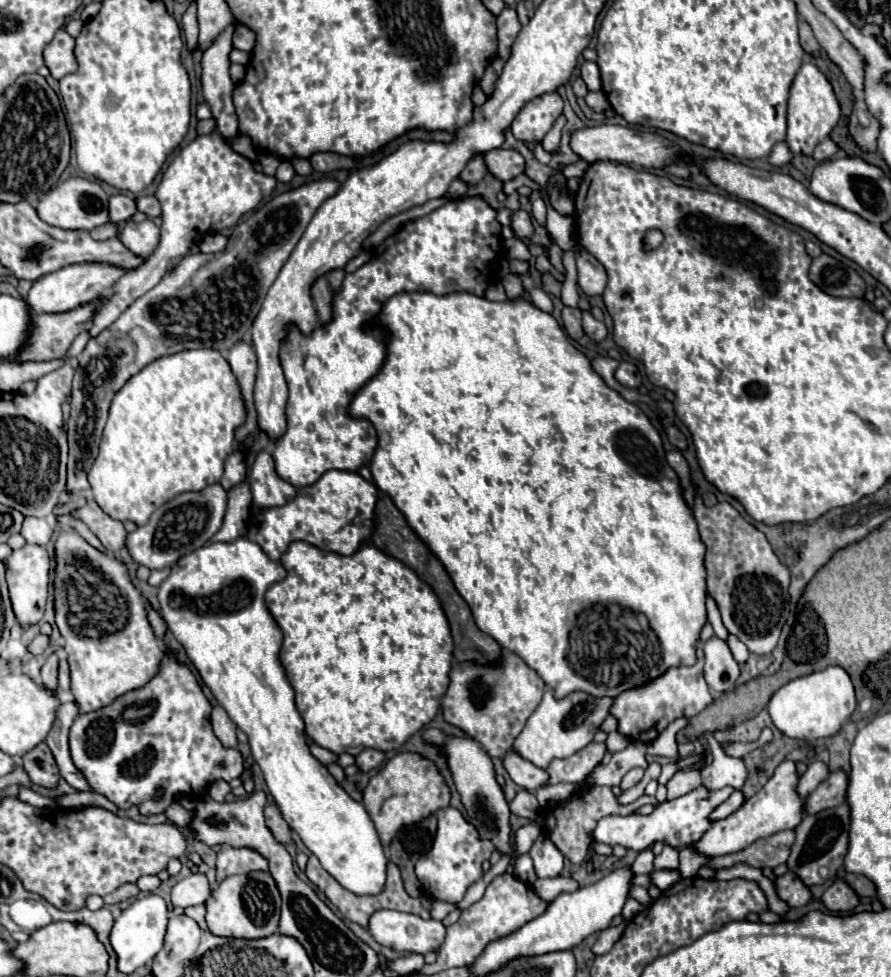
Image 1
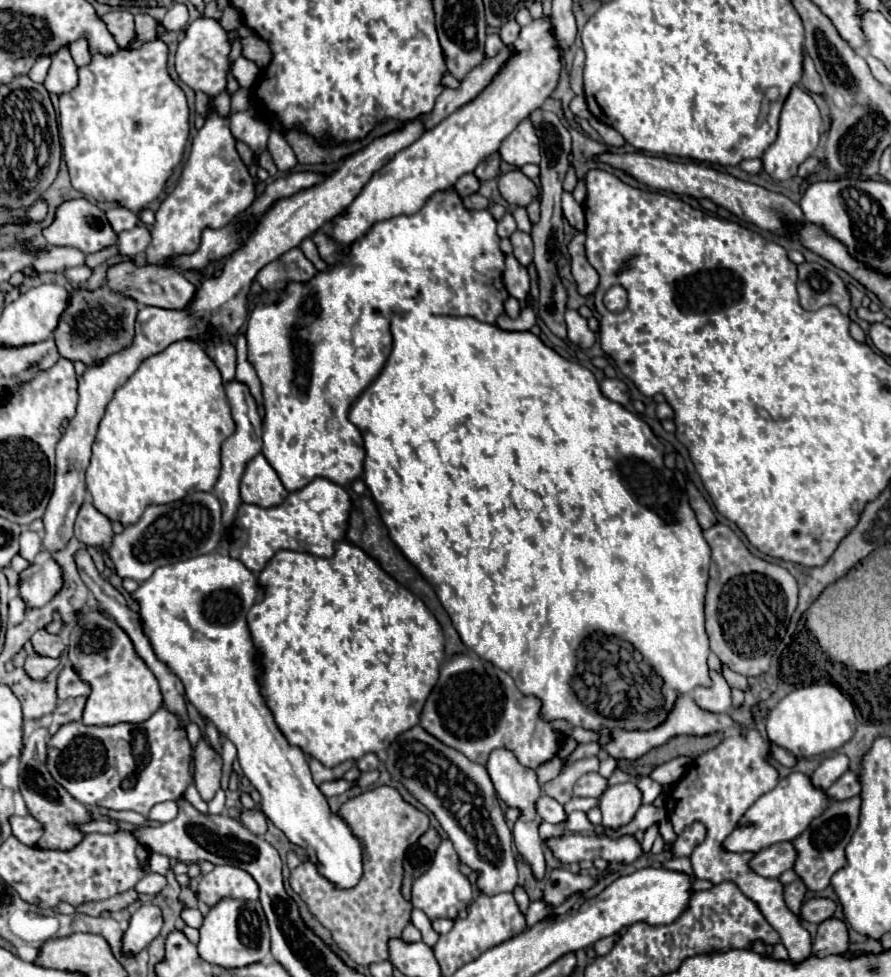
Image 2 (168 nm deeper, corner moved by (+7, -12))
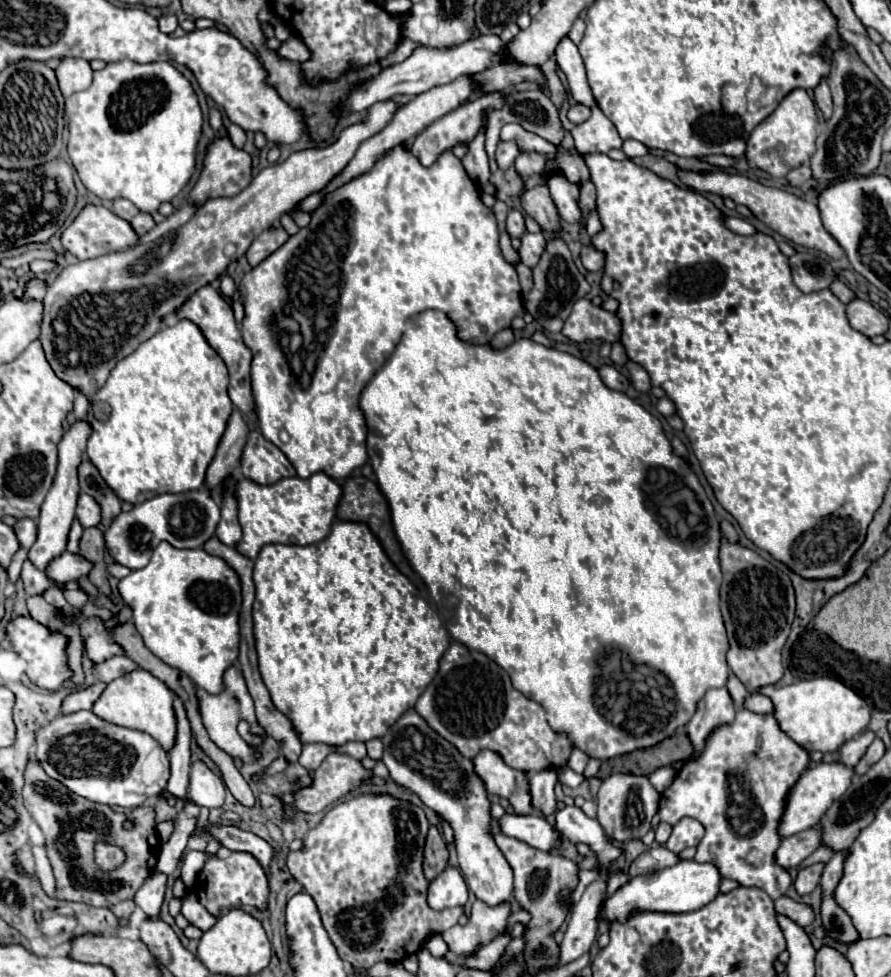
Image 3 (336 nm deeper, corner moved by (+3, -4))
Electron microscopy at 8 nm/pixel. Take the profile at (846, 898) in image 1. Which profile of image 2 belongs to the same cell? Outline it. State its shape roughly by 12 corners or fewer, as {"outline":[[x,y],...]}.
{"outline":[[828,918],[818,924],[812,954],[844,954],[848,926]]}

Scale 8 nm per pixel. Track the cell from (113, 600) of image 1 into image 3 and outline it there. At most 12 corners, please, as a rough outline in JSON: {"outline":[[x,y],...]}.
{"outline":[[140,668],[110,682],[92,712],[176,740],[174,694]]}

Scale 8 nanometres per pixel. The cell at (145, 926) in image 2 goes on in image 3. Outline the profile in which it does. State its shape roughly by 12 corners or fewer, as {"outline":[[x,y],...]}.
{"outline":[[152,872],[134,896],[146,916],[158,916],[166,874]]}

